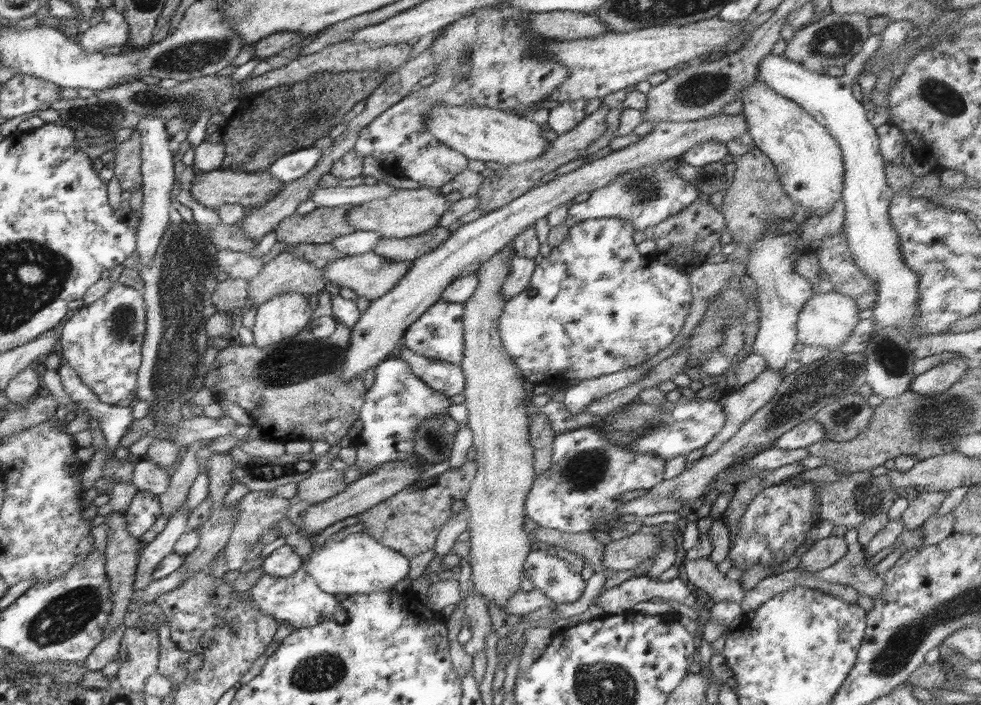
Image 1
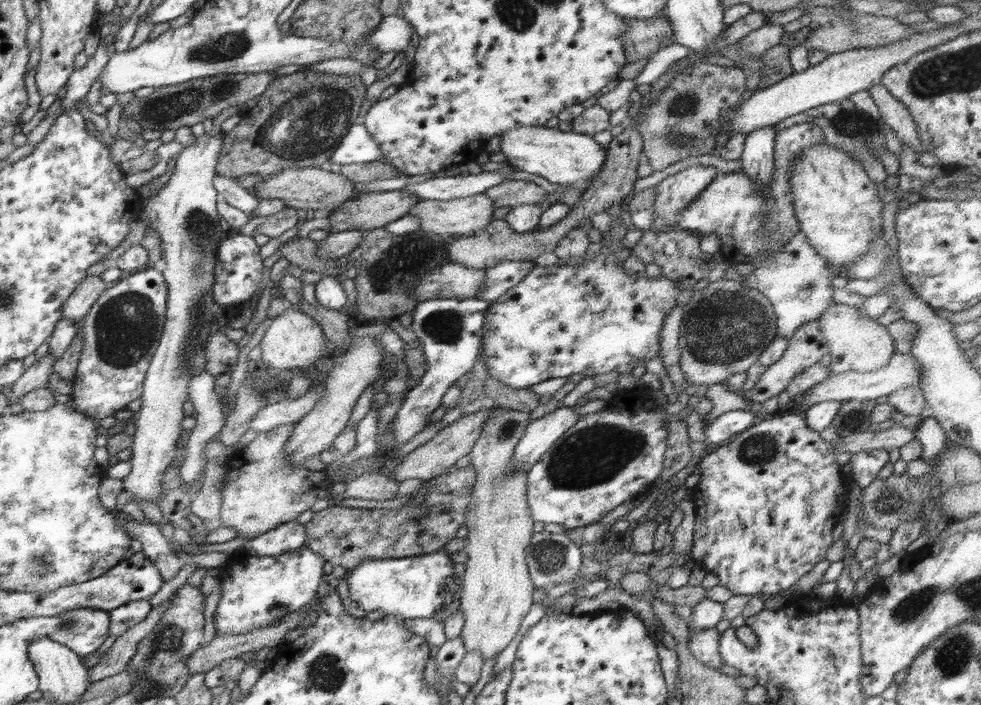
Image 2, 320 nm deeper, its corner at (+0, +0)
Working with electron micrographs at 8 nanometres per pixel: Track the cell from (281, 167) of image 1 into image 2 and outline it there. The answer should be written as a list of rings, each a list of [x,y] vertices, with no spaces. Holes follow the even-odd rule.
[[[355,121],[330,156],[327,166],[332,162],[341,165],[368,163],[379,161],[382,156],[380,145],[366,125],[362,121]]]

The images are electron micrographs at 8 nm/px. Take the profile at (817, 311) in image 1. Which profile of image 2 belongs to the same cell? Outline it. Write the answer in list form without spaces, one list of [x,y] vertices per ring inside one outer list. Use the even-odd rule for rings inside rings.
[[[832,304],[832,307],[815,321],[818,322],[820,334],[828,342],[828,355],[832,358],[830,362],[832,372],[874,372],[884,368],[892,359],[892,355],[896,354],[892,336],[887,328],[870,319],[859,307]]]

